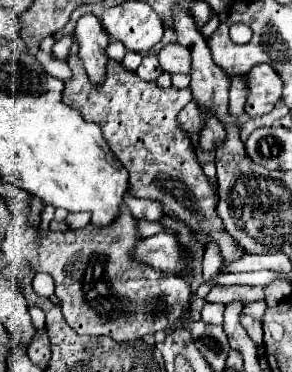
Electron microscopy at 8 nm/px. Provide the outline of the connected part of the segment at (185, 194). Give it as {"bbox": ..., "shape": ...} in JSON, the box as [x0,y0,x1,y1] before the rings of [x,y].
{"bbox":[64,54,242,261],"shape":[[[77,54],[69,55],[68,64],[77,64],[77,71],[64,81],[64,105],[74,107],[86,121],[102,127],[104,139],[110,143],[114,155],[130,173],[128,195],[156,199],[164,203],[164,213],[184,219],[192,229],[202,231],[204,241],[214,239],[224,255],[224,261],[236,261],[242,251],[236,241],[224,233],[222,221],[216,215],[216,195],[196,159],[194,145],[176,127],[178,111],[192,101],[190,89],[160,89],[154,81],[142,81],[134,71],[110,59],[106,77],[100,85],[92,85]]]}

